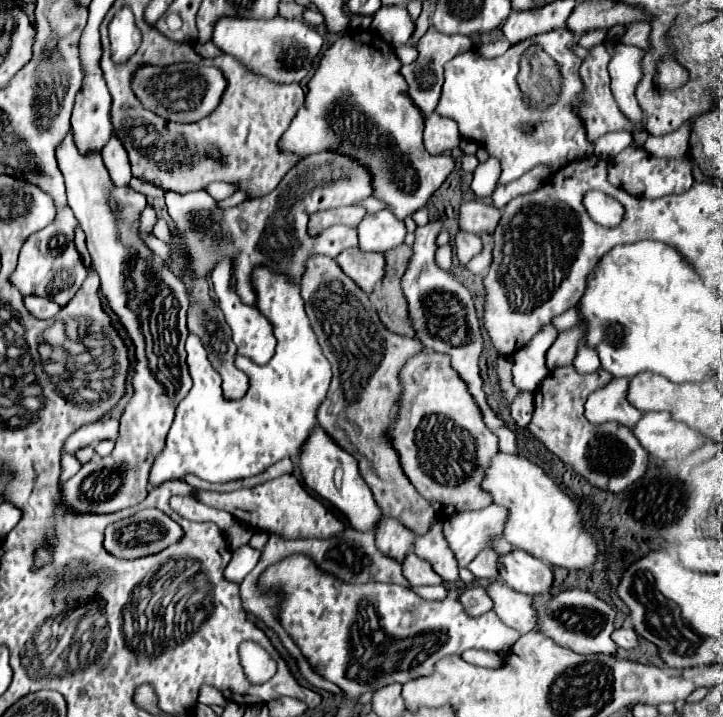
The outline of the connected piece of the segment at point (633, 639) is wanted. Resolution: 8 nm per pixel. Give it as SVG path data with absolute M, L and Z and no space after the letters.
M625 624L625 626L619 628L619 630L615 630L615 632L613 632L613 640L615 640L617 646L621 646L621 648L625 648L625 650L635 648L635 646L639 644L639 636L637 636L637 632L635 632L629 624Z

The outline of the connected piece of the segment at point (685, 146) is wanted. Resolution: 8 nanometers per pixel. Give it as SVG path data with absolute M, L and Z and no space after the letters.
M693 118L683 122L683 126L679 130L673 130L671 134L665 134L665 136L649 134L643 148L647 148L647 152L653 154L653 156L667 156L667 158L685 156L687 150L689 150L691 124L693 124Z

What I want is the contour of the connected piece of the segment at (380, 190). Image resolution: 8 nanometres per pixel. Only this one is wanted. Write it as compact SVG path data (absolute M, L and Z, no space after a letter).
M347 32L339 38L339 42L331 44L307 84L307 96L303 106L297 110L291 126L281 136L281 150L289 150L301 156L309 156L323 150L339 150L339 154L347 154L357 162L363 162L363 168L371 174L371 184L375 190L375 198L383 200L387 208L397 216L405 218L415 210L423 208L431 194L445 182L449 172L453 170L453 158L447 154L427 154L423 148L424 118L419 108L411 102L407 94L407 82L399 74L401 62L397 58L395 48L389 42L383 42L379 36L371 32Z

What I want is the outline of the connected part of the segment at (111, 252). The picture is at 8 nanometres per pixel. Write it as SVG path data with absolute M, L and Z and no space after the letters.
M71 132L57 148L57 162L65 176L69 206L87 236L87 248L93 260L91 266L101 278L101 294L135 346L135 364L131 366L133 396L121 414L117 444L107 458L95 458L83 464L81 470L63 484L59 504L75 514L111 514L135 506L147 496L149 468L165 446L165 436L171 428L177 404L191 390L191 376L185 364L189 298L179 276L165 266L155 268L151 264L149 280L157 280L155 286L151 284L151 290L167 290L167 294L143 294L141 302L131 300L125 272L131 262L135 266L137 258L149 262L149 252L145 252L145 248L135 250L137 226L133 226L135 222L129 222L137 220L137 212L145 208L145 196L129 186L113 186L101 156L81 156L73 144Z

